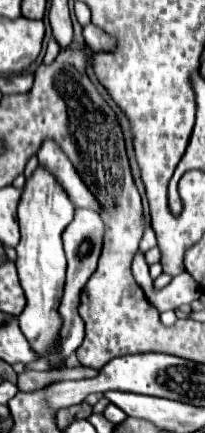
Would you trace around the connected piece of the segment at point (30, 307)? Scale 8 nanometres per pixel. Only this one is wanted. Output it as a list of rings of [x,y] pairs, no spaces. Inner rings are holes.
[[[38,165],[36,171],[30,175],[30,179],[26,179],[26,185],[22,189],[22,199],[18,203],[18,221],[22,239],[16,247],[18,253],[16,267],[22,289],[28,299],[26,309],[18,317],[20,329],[40,357],[46,357],[46,353],[54,349],[54,341],[58,339],[58,331],[62,325],[58,315],[58,303],[66,279],[66,255],[62,247],[62,233],[72,219],[74,219],[74,203],[70,201],[68,193],[52,175],[52,171]]]

